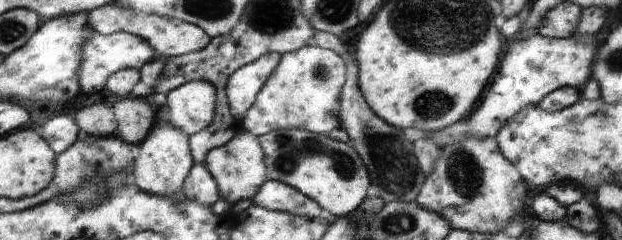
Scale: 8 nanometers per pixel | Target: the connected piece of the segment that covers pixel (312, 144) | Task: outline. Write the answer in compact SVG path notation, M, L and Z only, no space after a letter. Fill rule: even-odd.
M284 128L273 130L259 138L264 151L264 161L267 163L268 180L284 182L300 193L312 198L321 205L326 215L335 215L337 219L353 215L367 197L371 184L371 175L364 165L363 159L353 150L353 147L341 141L331 139L329 135L317 134L302 128Z

